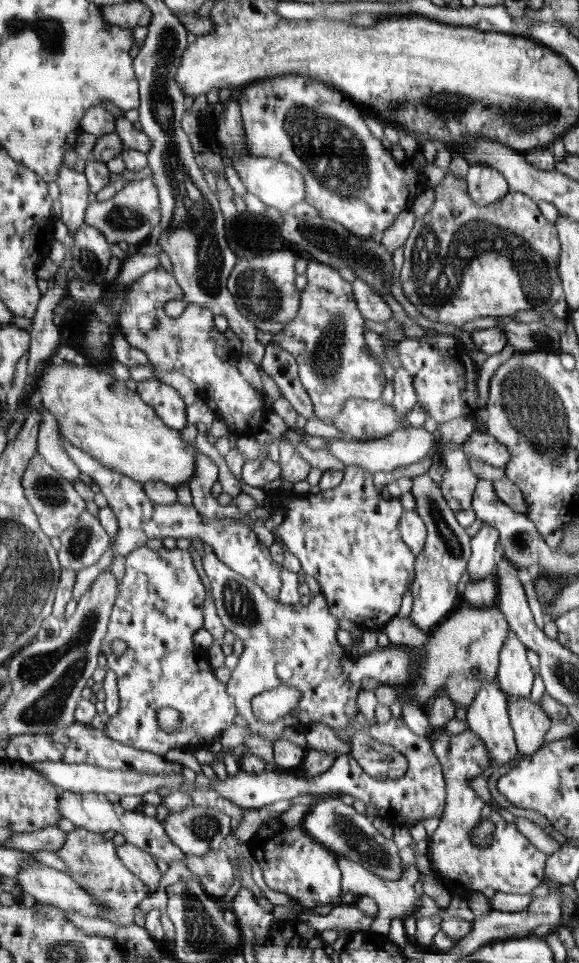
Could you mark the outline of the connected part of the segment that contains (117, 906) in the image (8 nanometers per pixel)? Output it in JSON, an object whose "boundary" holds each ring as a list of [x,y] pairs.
{"boundary":[[[76,827],[72,832],[65,834],[66,841],[62,849],[56,851],[56,856],[70,868],[72,880],[86,890],[86,894],[94,896],[104,908],[108,909],[104,920],[110,920],[122,928],[134,924],[134,908],[138,906],[140,900],[146,898],[146,888],[144,882],[133,872],[126,868],[122,859],[116,854],[116,846],[112,840],[106,840],[104,834],[94,834],[86,828]]]}

